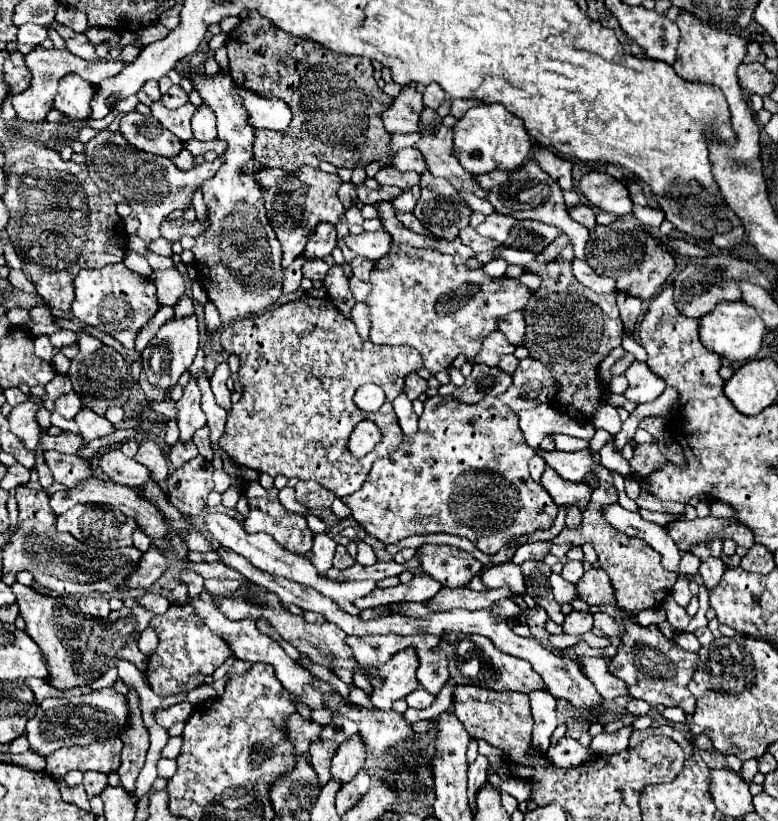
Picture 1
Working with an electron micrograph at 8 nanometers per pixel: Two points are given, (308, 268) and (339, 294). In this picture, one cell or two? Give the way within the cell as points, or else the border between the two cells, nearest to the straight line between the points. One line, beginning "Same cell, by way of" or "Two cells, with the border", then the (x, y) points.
Two cells, with the border (323, 282), (325, 280), (325, 277), (327, 276), (327, 273), (329, 272), (329, 269), (332, 267), (332, 263)

